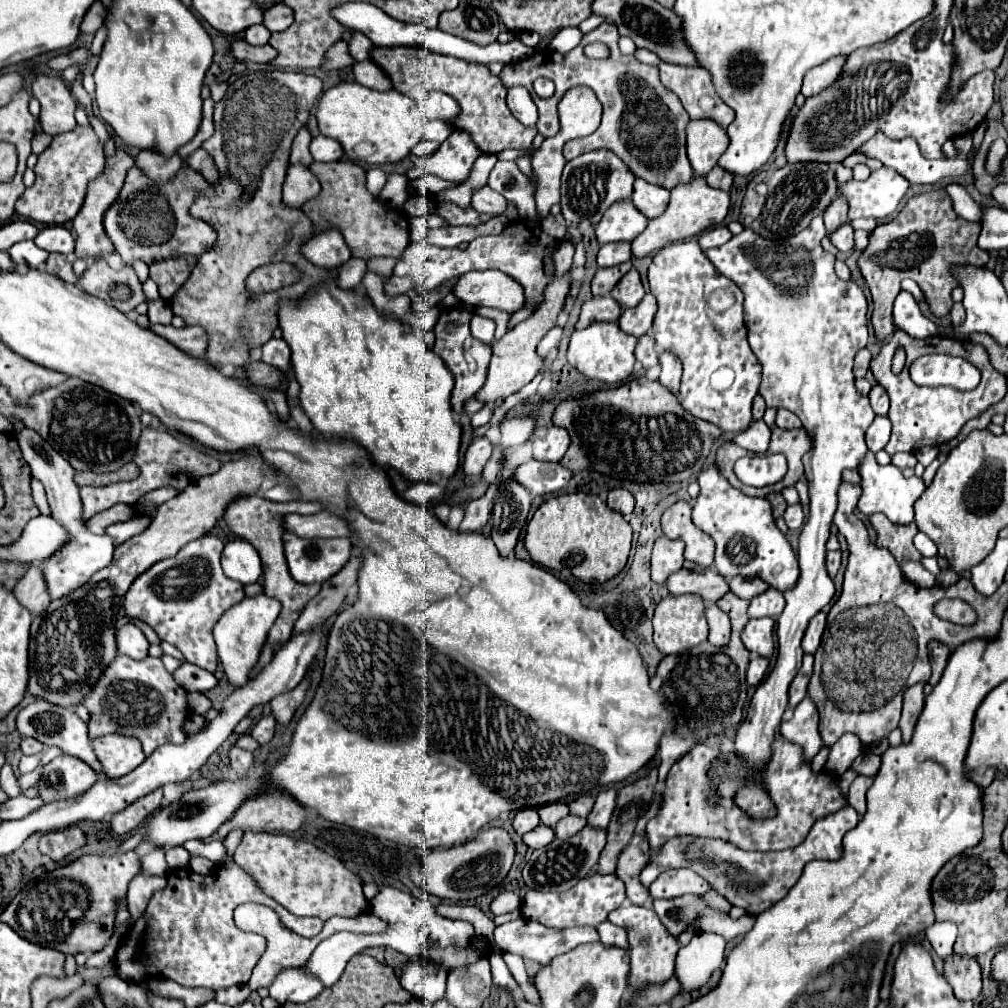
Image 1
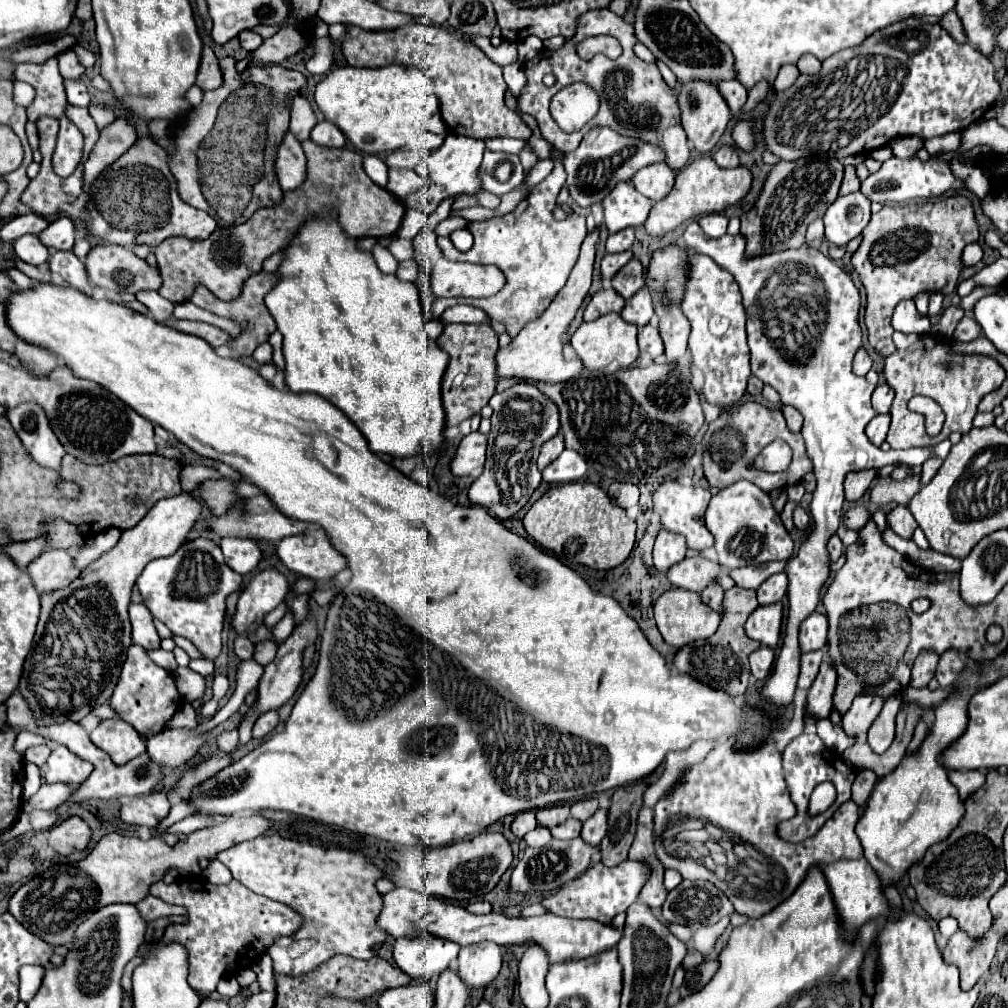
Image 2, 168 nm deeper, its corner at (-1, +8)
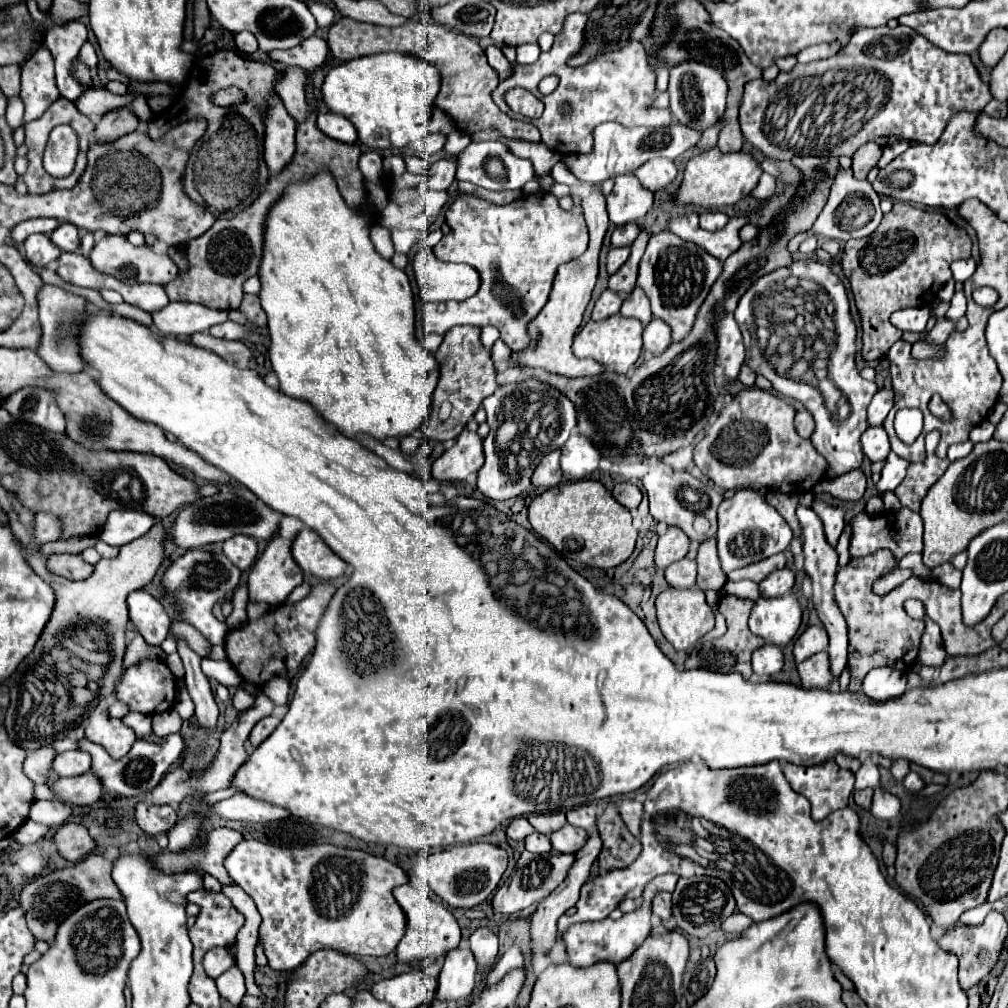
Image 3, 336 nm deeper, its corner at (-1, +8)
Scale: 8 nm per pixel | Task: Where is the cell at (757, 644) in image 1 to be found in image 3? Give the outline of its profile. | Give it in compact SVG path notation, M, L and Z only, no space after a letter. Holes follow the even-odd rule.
M792 593L776 599L758 599L750 615L750 631L766 643L784 647L802 623L802 607Z

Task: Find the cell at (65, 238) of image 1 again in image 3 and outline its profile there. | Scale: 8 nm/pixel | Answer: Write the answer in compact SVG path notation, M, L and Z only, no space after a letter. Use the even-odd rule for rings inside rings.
M62 223L52 235L50 239L62 249L62 251L78 251L80 247L80 239L78 239L78 229L70 223Z

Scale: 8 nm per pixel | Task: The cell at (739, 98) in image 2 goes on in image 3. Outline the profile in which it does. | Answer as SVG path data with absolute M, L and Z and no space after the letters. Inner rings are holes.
M876 27L858 29L854 37L834 55L822 61L806 65L796 63L790 73L780 71L774 81L754 79L744 87L744 101L740 107L740 127L746 141L760 149L766 157L780 161L796 155L818 155L818 157L852 157L860 145L876 141L882 147L892 145L896 139L910 139L932 145L942 135L948 119L966 109L978 111L990 103L990 87L982 83L976 67L968 55L942 53L934 49L930 41L918 37L910 27ZM794 83L794 103L790 103L790 87ZM778 91L778 119L768 119L766 111L772 105Z

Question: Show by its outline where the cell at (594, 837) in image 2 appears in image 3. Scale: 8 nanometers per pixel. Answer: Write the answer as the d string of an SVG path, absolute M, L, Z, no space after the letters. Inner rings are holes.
M592 833L590 839L588 839L588 843L574 855L576 861L570 867L566 879L538 905L536 913L532 915L532 943L534 943L534 951L540 951L544 955L550 953L550 949L554 945L554 939L556 939L556 921L558 921L560 915L564 915L566 909L570 909L570 907L576 905L576 901L580 897L580 887L586 883L586 879L590 875L590 867L592 867L594 859L598 857L598 853L600 853L600 835L598 833Z

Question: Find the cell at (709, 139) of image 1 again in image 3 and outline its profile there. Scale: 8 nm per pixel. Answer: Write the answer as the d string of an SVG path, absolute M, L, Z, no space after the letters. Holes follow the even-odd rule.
M690 59L670 69L670 83L668 83L670 111L682 125L690 125L692 129L698 131L712 127L726 109L726 93L728 93L728 85L722 73L702 61Z

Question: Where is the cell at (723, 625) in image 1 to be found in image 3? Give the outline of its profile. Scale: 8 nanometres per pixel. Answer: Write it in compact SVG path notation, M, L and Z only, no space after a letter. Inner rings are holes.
M714 537L700 543L696 563L698 563L698 581L696 581L698 589L718 591L718 589L724 587L726 575L722 573L722 567L720 567L720 561L718 561L716 539Z

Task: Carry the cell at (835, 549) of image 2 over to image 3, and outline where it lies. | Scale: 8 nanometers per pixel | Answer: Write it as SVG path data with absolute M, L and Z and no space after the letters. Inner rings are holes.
M814 501L812 503L812 509L814 513L818 513L818 517L822 519L824 523L824 533L826 533L826 539L832 547L836 547L838 543L838 537L844 529L844 517L846 517L846 511L840 509L840 507L832 507L824 501Z

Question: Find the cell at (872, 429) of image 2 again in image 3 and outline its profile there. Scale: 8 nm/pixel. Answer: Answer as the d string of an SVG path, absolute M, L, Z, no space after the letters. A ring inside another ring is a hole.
M868 427L862 433L862 451L870 461L884 461L890 453L890 441L884 427Z

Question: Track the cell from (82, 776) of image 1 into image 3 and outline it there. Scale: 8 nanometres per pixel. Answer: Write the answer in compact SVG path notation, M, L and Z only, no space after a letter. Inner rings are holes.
M64 751L58 753L52 769L60 775L60 777L74 777L74 775L82 775L90 771L90 755L86 751Z

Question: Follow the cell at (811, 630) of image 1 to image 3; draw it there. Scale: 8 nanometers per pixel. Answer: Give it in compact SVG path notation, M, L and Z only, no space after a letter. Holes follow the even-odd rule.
M820 625L808 627L794 643L794 661L800 663L806 657L812 657L828 647L828 635Z

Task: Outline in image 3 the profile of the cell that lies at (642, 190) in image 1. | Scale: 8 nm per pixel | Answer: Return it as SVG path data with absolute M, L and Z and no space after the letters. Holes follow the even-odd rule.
M666 157L650 159L642 167L638 167L634 171L634 175L640 179L642 185L646 185L646 189L658 191L658 189L664 189L668 183L674 181L676 165L672 159L666 159Z

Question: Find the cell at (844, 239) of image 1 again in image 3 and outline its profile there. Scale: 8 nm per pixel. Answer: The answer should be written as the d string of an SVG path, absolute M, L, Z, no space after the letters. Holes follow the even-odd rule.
M838 169L836 177L834 177L834 183L832 183L832 191L830 191L828 203L826 203L824 211L820 213L820 217L816 219L816 223L812 227L812 233L824 235L828 239L838 239L838 241L868 237L880 225L882 215L884 213L880 209L880 197L872 189L872 185L868 181L856 179L852 171Z

